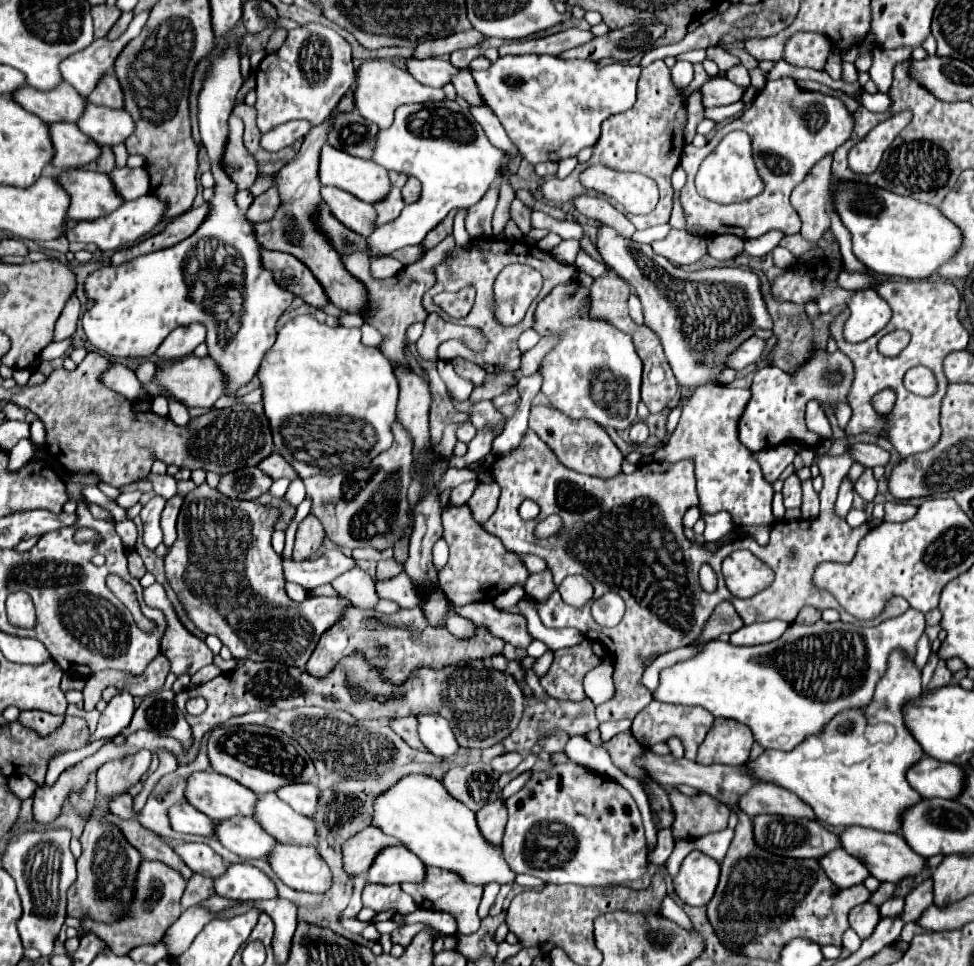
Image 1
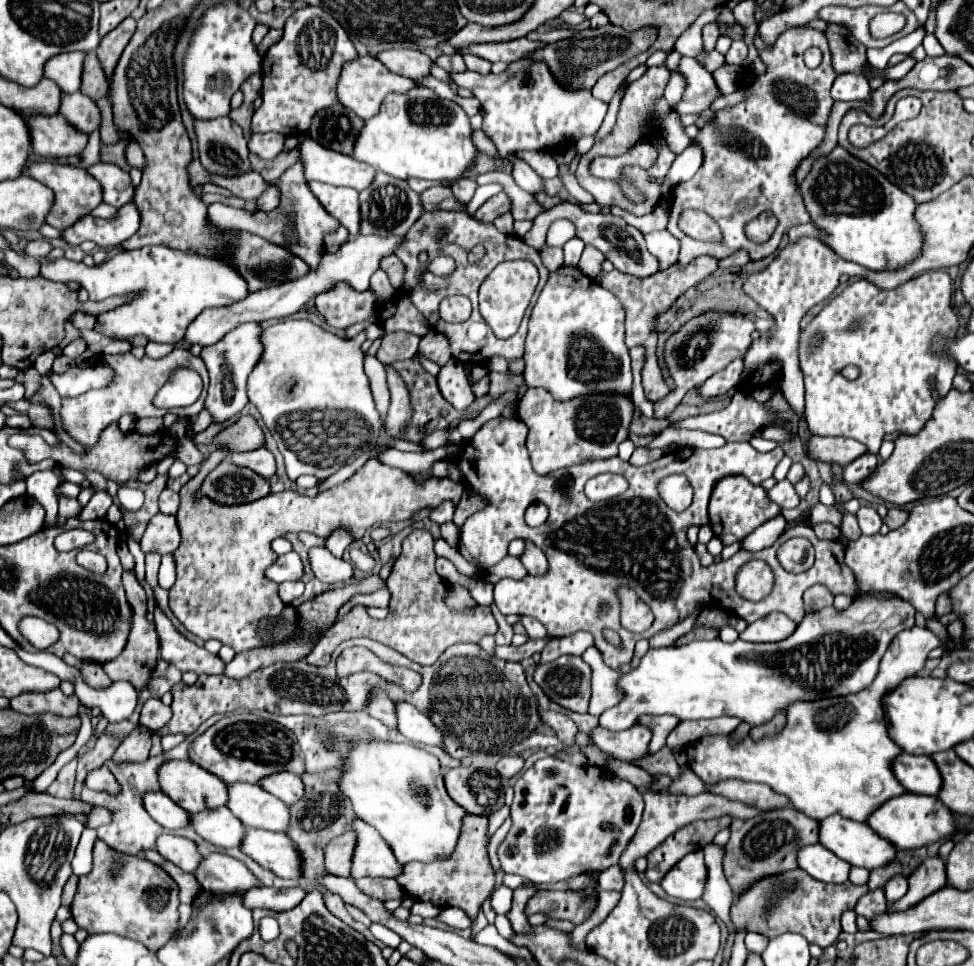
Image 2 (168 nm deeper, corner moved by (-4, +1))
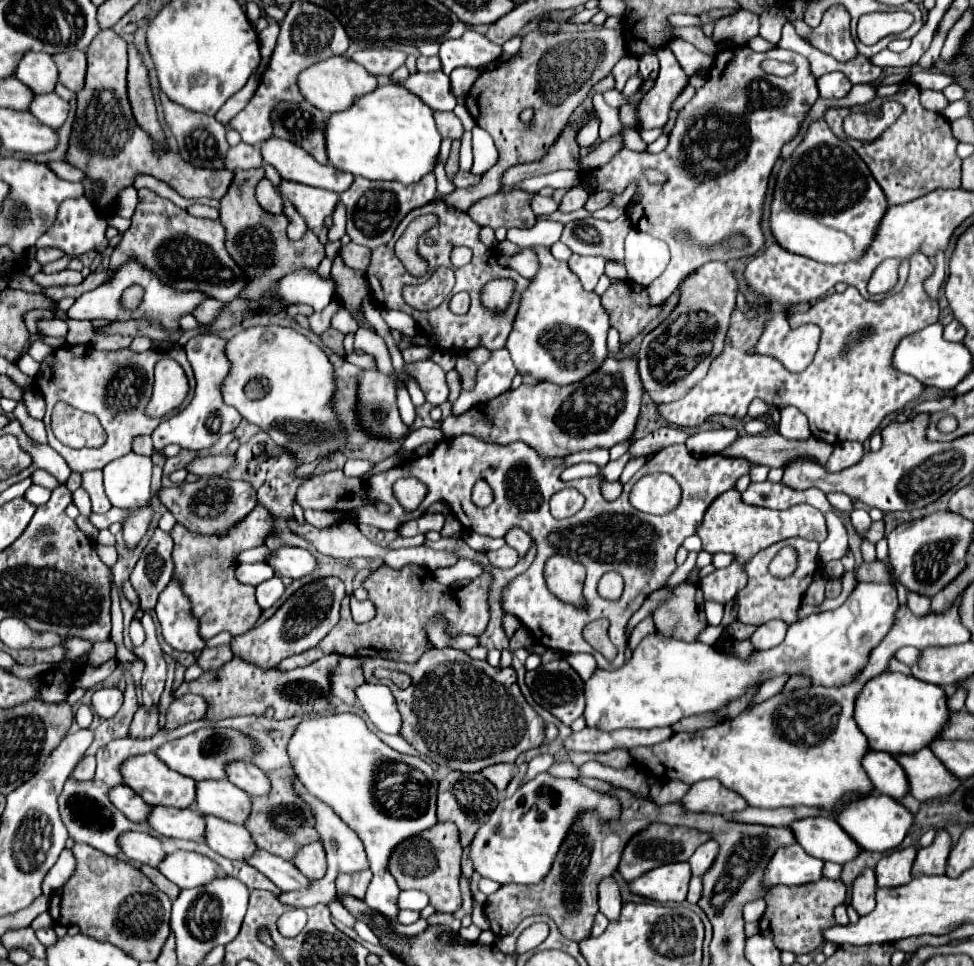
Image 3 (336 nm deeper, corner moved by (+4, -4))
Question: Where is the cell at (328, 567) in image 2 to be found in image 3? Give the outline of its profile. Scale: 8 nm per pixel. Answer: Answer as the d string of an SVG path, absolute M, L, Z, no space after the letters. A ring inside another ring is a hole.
M288 546L288 548L280 548L278 552L272 552L268 564L276 570L276 574L284 578L302 578L318 568L316 558L308 550L296 546Z

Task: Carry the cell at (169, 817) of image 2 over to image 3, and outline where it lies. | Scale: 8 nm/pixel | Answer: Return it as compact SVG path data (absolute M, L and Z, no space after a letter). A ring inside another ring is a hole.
M116 786L110 790L108 794L112 798L112 804L132 822L138 824L146 824L148 822L148 814L152 812L152 806L146 804L132 788L128 786Z

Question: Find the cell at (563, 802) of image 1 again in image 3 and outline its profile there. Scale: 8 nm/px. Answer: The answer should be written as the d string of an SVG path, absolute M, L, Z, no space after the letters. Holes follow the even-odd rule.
M548 772L524 782L512 798L502 800L492 818L476 832L472 844L474 870L500 884L538 884L550 872L562 842L584 812L596 812L602 824L616 822L622 804L608 792L598 792L576 778L554 778Z

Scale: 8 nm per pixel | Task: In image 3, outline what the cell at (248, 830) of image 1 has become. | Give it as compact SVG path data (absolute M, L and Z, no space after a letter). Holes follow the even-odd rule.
M154 806L148 824L160 834L172 838L184 838L196 842L204 842L206 838L204 814L200 814L196 808L178 810L178 808Z

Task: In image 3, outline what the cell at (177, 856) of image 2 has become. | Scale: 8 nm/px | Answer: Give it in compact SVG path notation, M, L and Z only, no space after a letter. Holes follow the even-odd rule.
M128 832L120 838L120 848L130 860L138 860L148 866L158 866L166 858L162 840L146 832Z

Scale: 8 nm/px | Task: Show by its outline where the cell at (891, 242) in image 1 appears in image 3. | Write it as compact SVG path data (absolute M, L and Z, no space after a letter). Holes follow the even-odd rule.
M816 120L804 138L804 142L796 148L790 160L784 160L782 170L776 178L772 214L770 214L770 228L776 236L778 244L794 254L808 256L822 264L846 264L856 262L874 242L878 226L888 210L886 196L878 182L872 178L868 166L862 158L842 142L824 120Z

